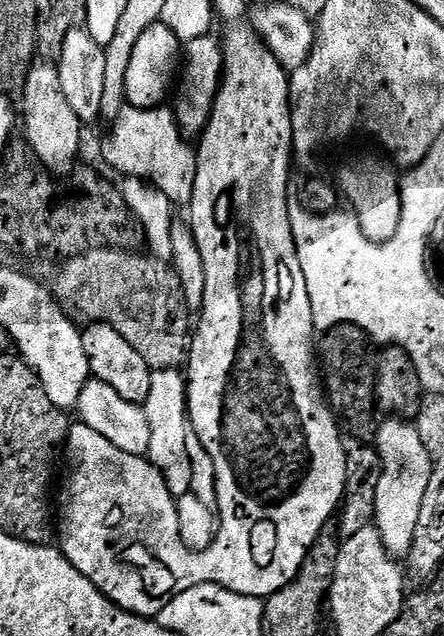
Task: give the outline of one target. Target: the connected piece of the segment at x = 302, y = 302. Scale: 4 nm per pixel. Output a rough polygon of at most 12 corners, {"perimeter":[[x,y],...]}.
{"perimeter":[[222,37],[188,420],[218,540],[68,427],[59,549],[139,618],[267,600],[348,483],[290,228],[289,71]]}

